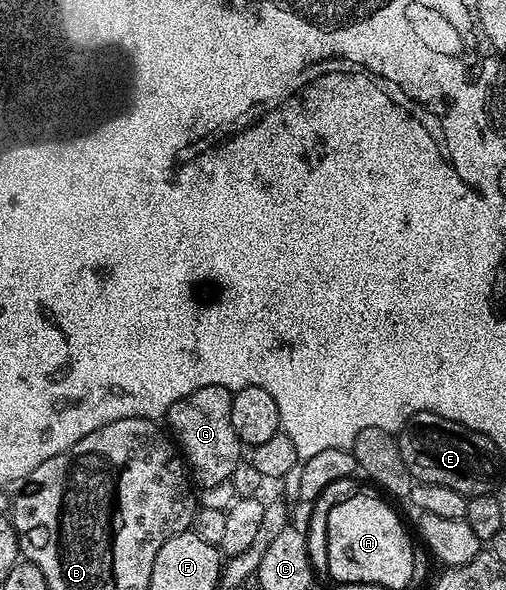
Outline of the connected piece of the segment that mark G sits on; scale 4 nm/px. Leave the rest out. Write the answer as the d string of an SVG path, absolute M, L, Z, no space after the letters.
M203 387L174 401L166 416L166 423L172 426L171 434L190 468L191 478L204 487L227 484L236 466L242 462L242 444L238 433L234 433L233 423L230 422L232 397L233 392L227 391L225 387Z

